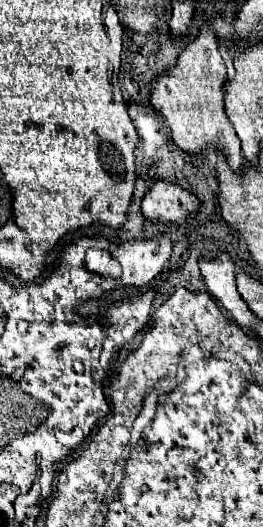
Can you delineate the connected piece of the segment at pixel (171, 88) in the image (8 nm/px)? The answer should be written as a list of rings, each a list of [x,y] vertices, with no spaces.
[[[204,20],[198,36],[194,36],[186,48],[178,54],[174,66],[168,66],[150,82],[150,104],[164,114],[172,130],[172,140],[178,148],[198,154],[206,146],[218,148],[228,158],[228,164],[234,170],[242,168],[240,140],[234,126],[230,124],[224,110],[222,86],[226,82],[226,66],[218,52],[216,34],[210,28],[210,22]]]

